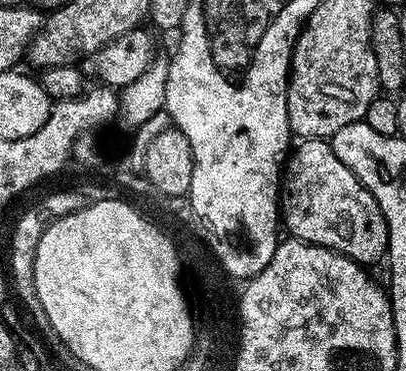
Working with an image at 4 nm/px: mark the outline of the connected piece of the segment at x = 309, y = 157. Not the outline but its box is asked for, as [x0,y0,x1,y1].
[280,138,390,266]

